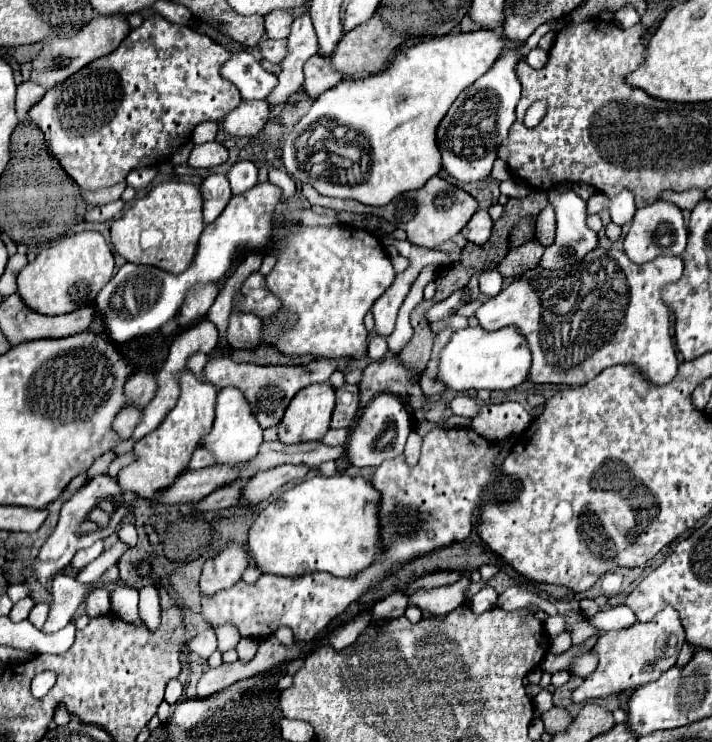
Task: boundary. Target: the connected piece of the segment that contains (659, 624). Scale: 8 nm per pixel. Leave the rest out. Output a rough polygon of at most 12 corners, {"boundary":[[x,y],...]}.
{"boundary":[[667,606],[649,622],[603,632],[597,668],[573,702],[655,682],[685,632]]}

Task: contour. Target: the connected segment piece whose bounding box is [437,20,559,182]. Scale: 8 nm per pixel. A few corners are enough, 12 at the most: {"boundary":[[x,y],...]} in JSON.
{"boundary":[[559,20],[541,24],[451,104],[437,126],[441,166],[489,178],[515,122],[515,64]]}

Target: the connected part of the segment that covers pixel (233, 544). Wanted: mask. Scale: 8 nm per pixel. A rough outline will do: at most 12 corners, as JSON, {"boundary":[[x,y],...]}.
{"boundary":[[227,540],[203,564],[201,592],[213,596],[241,580],[247,550]]}

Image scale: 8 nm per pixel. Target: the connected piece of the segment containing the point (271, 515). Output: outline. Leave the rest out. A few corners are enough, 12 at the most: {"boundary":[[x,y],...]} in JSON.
{"boundary":[[313,476],[253,522],[263,574],[349,578],[379,550],[379,492]]}

